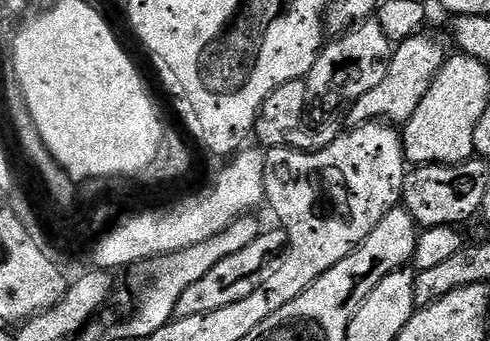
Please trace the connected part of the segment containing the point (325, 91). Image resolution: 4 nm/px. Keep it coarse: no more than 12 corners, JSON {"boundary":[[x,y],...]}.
{"boundary":[[376,18],[325,45],[304,78],[345,102],[384,78],[395,45]]}

